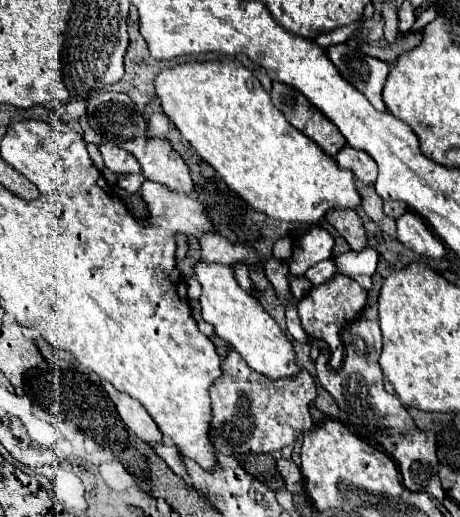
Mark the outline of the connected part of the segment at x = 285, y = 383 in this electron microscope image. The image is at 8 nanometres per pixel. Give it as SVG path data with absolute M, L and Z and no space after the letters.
M231 350L221 362L221 370L223 374L209 388L213 406L209 438L217 454L231 456L247 452L275 452L285 448L287 444L293 444L301 432L311 430L313 420L309 414L309 404L315 400L317 388L309 372L305 378L303 368L299 368L299 374L295 374L295 378L283 378L279 382L263 378L263 374L255 374L255 370L251 370L243 362L239 352Z

